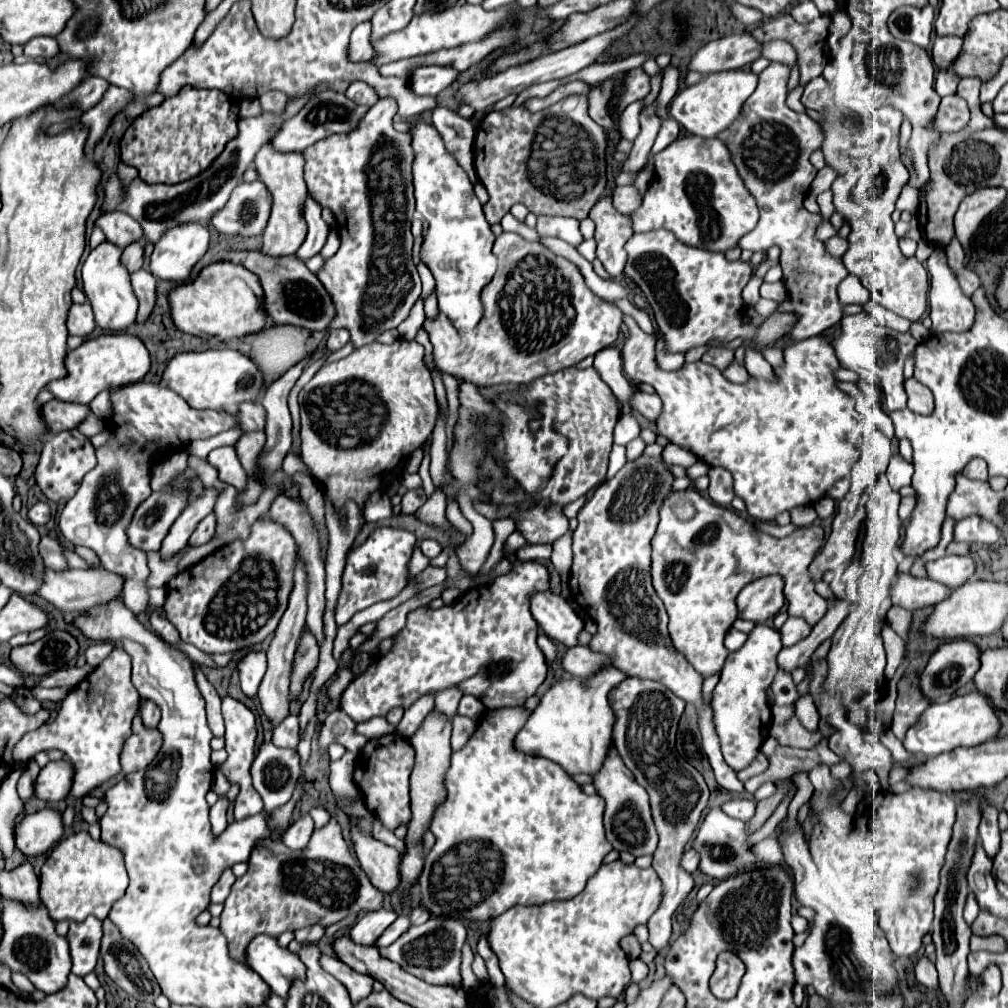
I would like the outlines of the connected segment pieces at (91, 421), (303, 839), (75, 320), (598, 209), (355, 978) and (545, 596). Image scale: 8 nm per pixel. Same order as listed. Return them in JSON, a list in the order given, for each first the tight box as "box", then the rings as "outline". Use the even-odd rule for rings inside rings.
[{"box":[77,414,103,436],"outline":[[[91,414],[85,422],[81,422],[81,426],[77,430],[81,430],[85,436],[95,436],[101,432],[101,428],[103,428],[103,422],[95,414]]]},{"box":[283,816,313,850],"outline":[[[301,816],[285,832],[283,844],[287,848],[291,848],[291,850],[303,850],[309,844],[311,834],[313,834],[313,820],[311,820],[311,816]]]},{"box":[67,304,95,350],"outline":[[[75,304],[71,310],[69,310],[69,318],[67,318],[67,330],[69,330],[69,348],[75,350],[79,348],[93,330],[95,330],[95,320],[93,320],[93,310],[87,304]],[[81,336],[81,338],[77,338]]]},{"box":[589,196,633,278],"outline":[[[603,196],[589,212],[589,218],[595,222],[597,258],[613,278],[621,276],[627,262],[623,246],[633,236],[633,220],[617,212],[611,196]]]},{"box":[321,954,373,1002],"outline":[[[323,954],[321,956],[321,966],[333,974],[347,990],[349,990],[349,996],[351,996],[351,1002],[359,1002],[361,998],[369,996],[371,990],[373,990],[373,978],[367,976],[367,974],[359,974],[355,970],[351,970],[349,966],[345,966],[337,956],[327,956]]]},{"box":[529,590,583,648],"outline":[[[545,590],[531,594],[529,602],[533,618],[551,640],[563,642],[569,648],[577,644],[577,636],[583,630],[583,620],[575,614],[567,600],[555,596],[551,590]]]}]

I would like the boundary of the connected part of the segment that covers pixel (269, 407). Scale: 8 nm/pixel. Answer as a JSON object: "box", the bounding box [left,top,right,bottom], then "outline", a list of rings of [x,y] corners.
{"box":[261,354,313,466],"outline":[[[307,354],[291,370],[287,370],[285,376],[275,380],[261,400],[267,414],[265,434],[269,454],[265,454],[265,462],[269,462],[269,466],[281,466],[285,454],[291,450],[291,414],[287,410],[287,396],[299,380],[305,366],[311,362],[311,356],[313,354]]]}

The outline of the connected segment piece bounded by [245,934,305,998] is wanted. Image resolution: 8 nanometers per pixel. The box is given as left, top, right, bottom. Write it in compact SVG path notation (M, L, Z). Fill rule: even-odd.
M259 934L249 942L245 958L249 968L253 968L281 998L285 998L285 994L289 992L289 982L305 974L301 960L287 948L281 948L277 938L267 934Z

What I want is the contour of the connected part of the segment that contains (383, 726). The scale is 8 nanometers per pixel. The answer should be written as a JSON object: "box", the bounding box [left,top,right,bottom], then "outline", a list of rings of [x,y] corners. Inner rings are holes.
{"box":[356,717,396,739],"outline":[[[375,717],[371,720],[356,725],[357,733],[368,733],[370,739],[381,737],[395,731],[396,727],[390,724],[385,717]]]}

